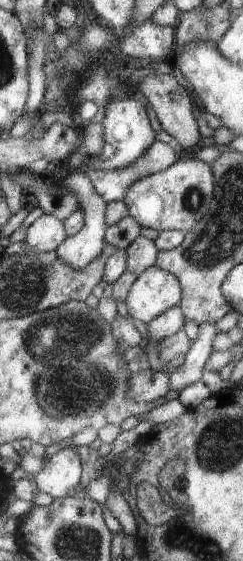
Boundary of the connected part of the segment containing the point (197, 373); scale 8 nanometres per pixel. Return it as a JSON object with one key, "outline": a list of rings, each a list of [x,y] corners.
{"outline":[[[215,323],[199,325],[199,333],[193,342],[189,353],[185,356],[185,363],[181,369],[169,374],[171,377],[170,391],[182,391],[194,382],[201,381],[204,366],[208,359],[214,356],[212,343],[220,332]]]}

